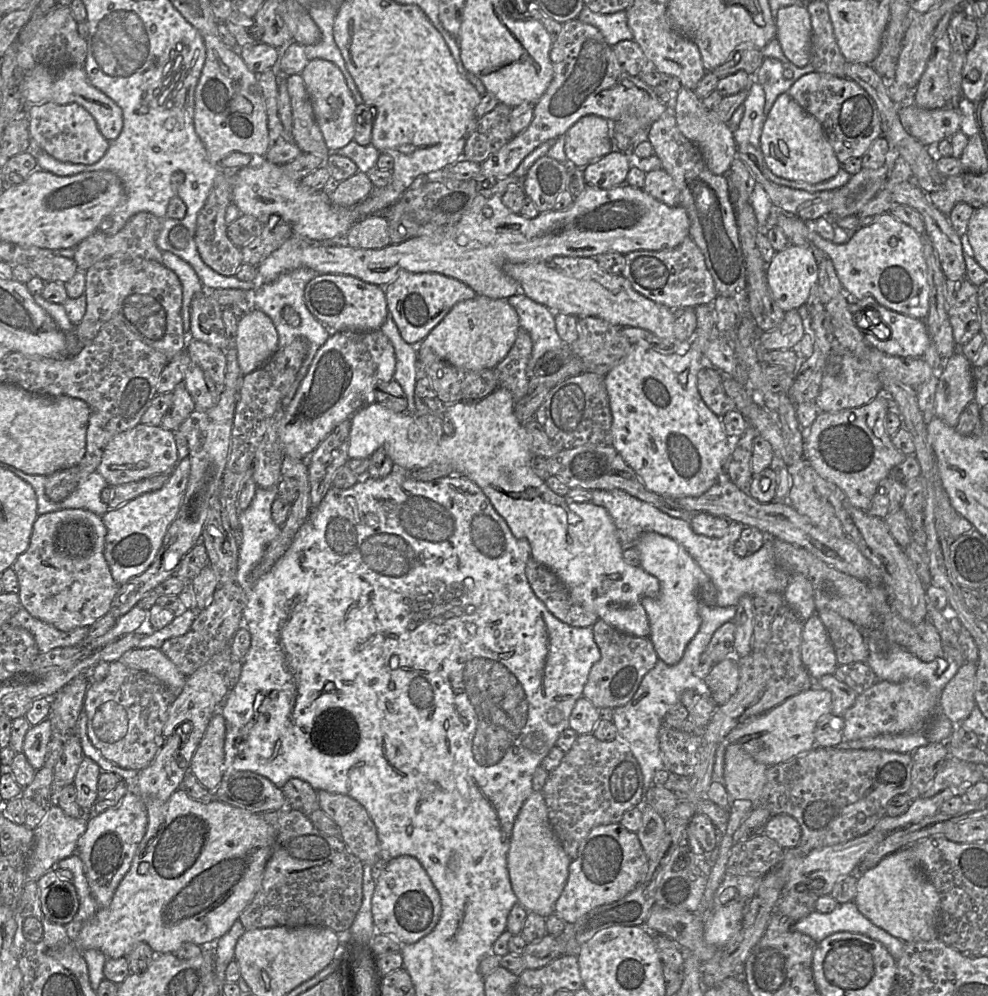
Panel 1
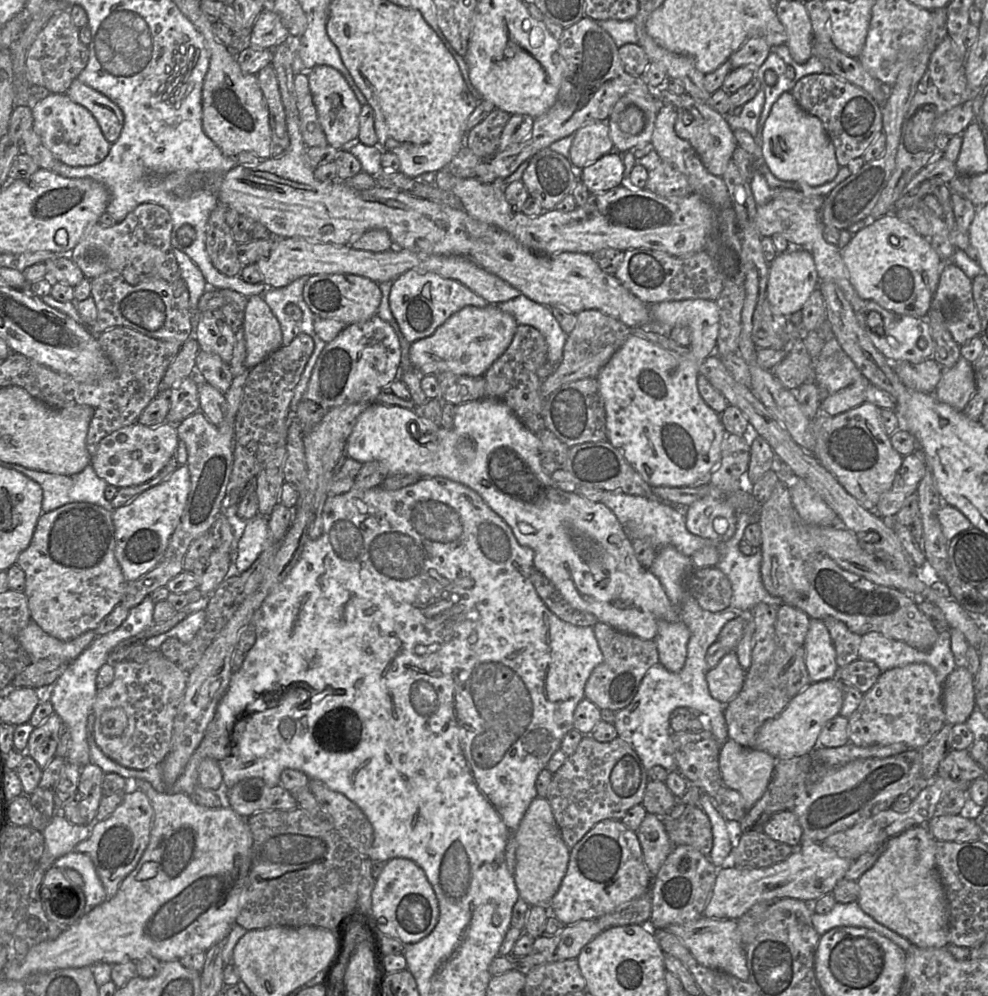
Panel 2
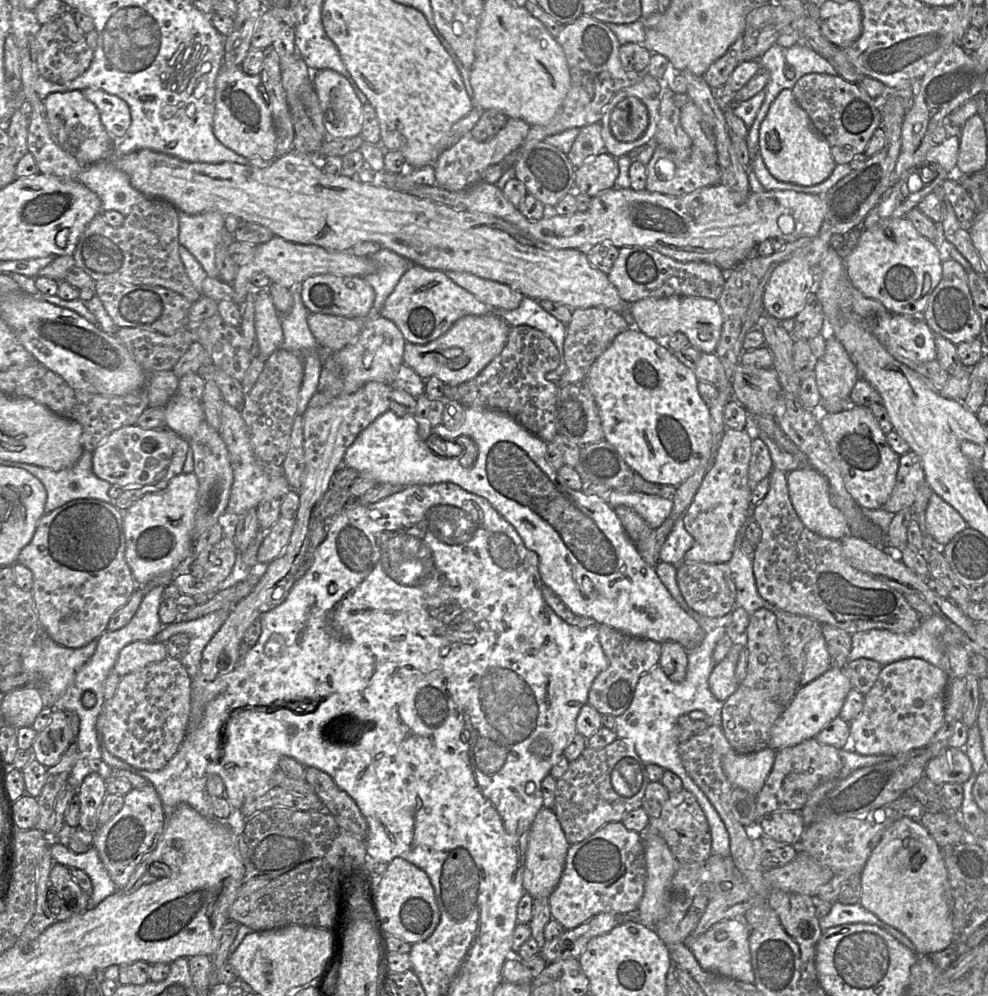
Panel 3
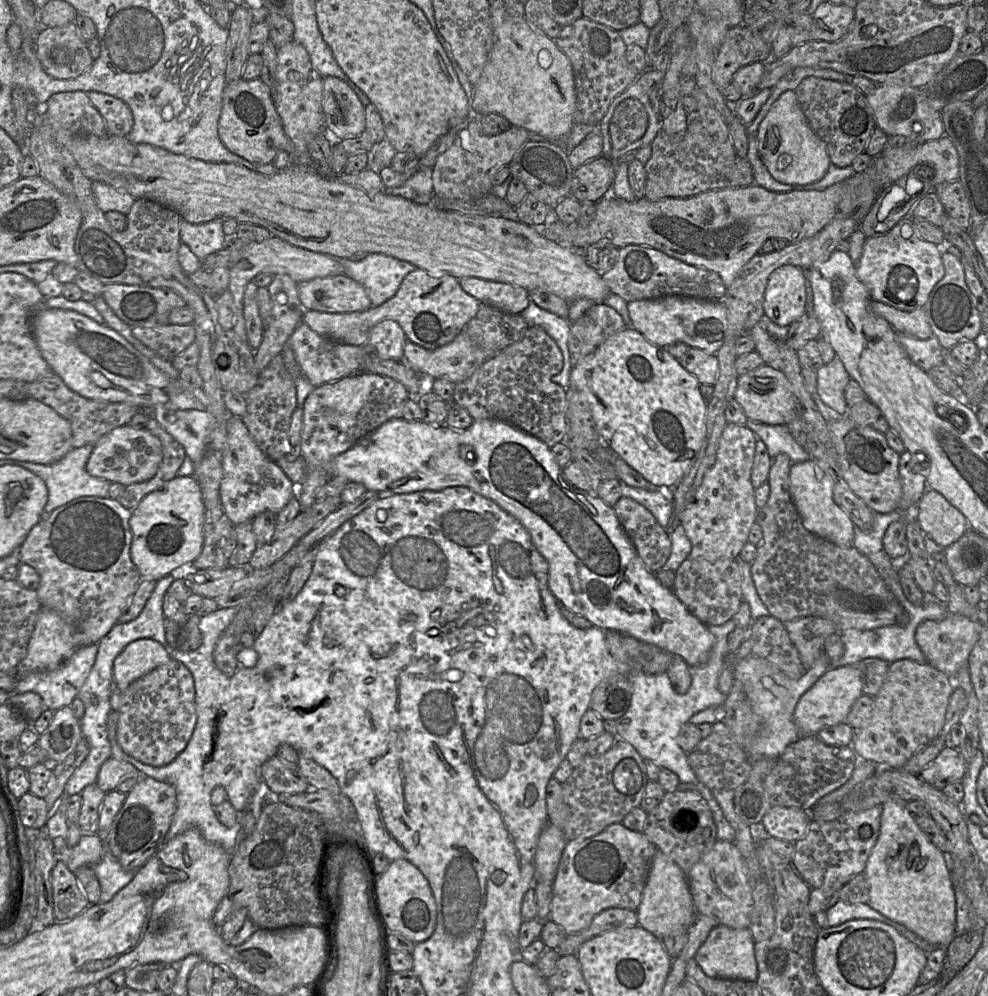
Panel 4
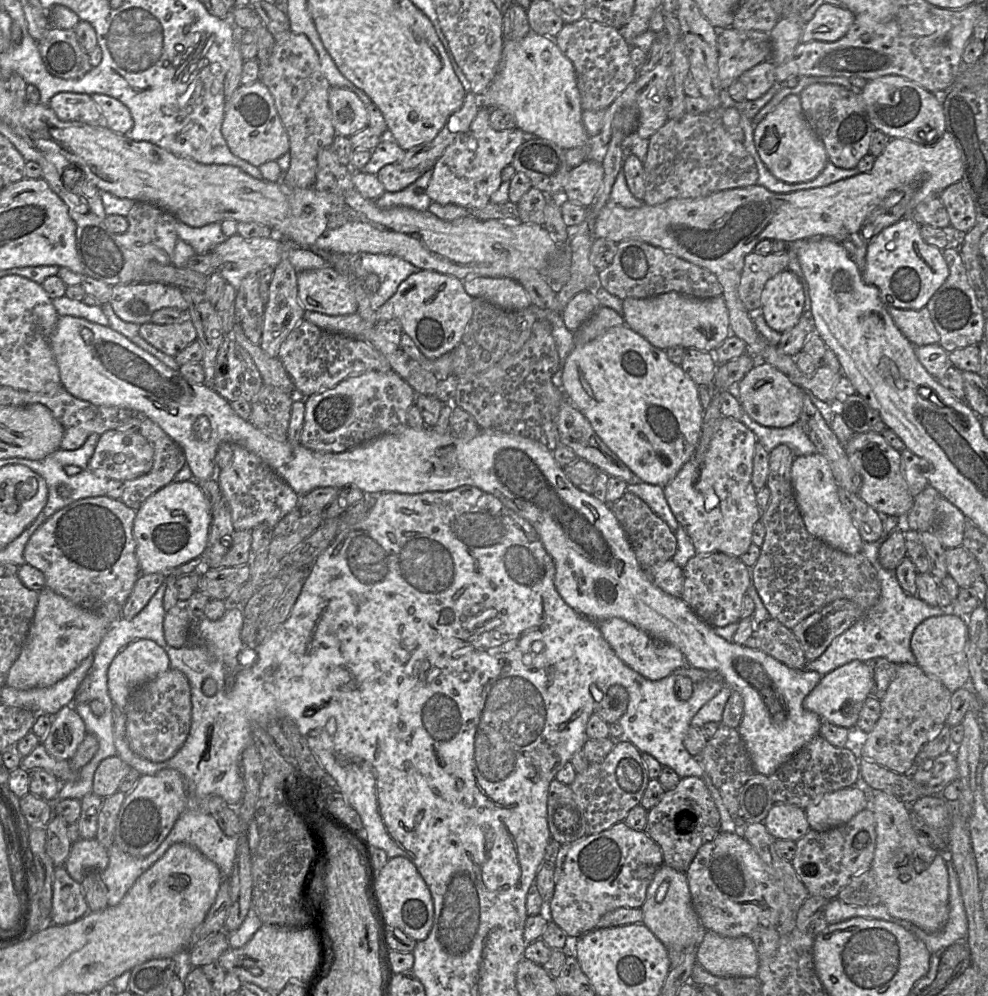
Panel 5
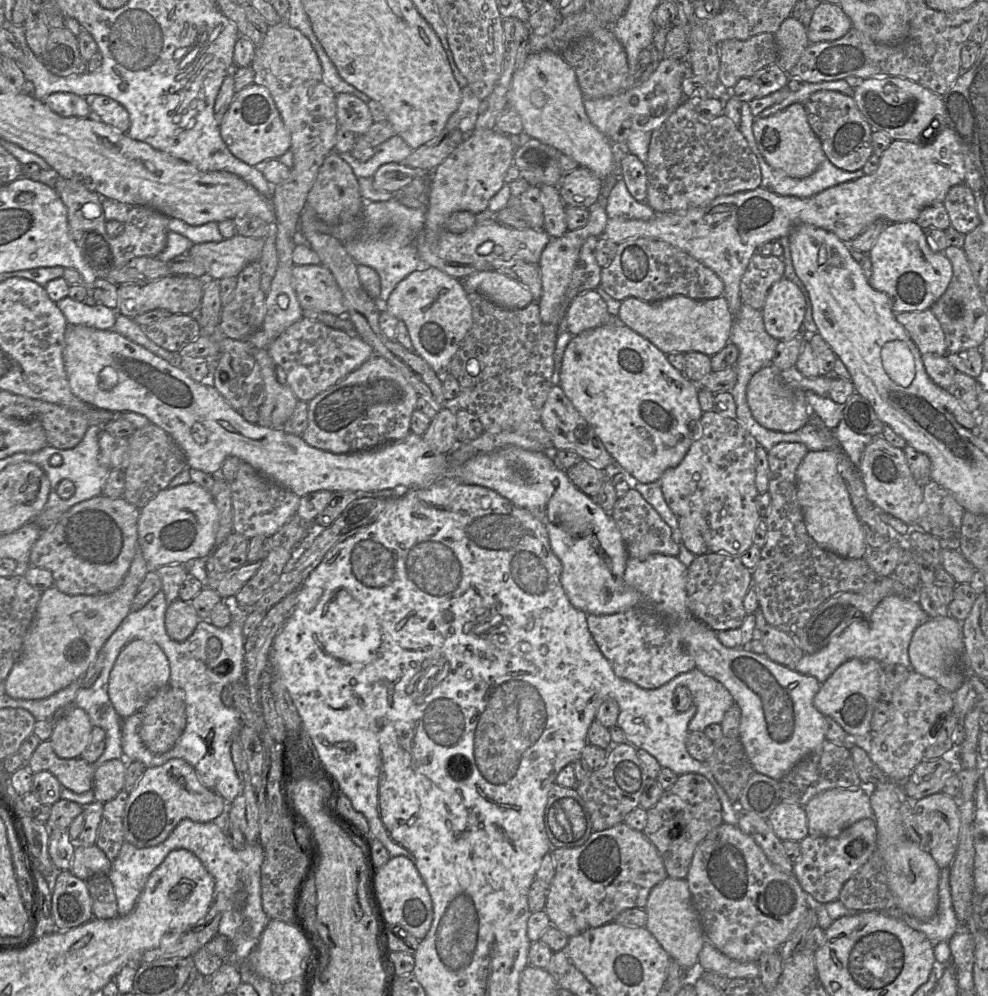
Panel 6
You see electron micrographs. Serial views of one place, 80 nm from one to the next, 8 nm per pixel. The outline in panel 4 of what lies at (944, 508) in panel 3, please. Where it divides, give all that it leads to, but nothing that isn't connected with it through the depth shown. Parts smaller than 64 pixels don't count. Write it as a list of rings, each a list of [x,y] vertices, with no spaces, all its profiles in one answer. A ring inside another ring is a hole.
[[[927,489],[920,499],[910,519],[916,519],[924,534],[931,537],[942,548],[955,543],[970,528],[966,517],[940,493]]]

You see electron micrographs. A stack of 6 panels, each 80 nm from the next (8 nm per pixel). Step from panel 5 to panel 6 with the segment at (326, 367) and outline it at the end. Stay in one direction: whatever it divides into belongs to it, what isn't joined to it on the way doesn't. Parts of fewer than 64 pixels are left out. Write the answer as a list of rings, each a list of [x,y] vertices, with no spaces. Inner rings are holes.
[[[305,317],[290,325],[268,345],[267,350],[276,366],[284,371],[285,384],[299,400],[305,402],[329,389],[377,355],[372,346],[358,334],[333,329]]]

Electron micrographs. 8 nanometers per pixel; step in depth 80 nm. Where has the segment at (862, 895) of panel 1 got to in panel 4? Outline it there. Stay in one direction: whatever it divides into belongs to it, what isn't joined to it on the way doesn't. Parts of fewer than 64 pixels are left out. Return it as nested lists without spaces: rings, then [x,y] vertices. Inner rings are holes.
[[[892,797],[882,804],[880,832],[863,872],[869,885],[868,904],[931,944],[949,945],[955,938],[956,901],[947,856],[927,838],[902,801]]]

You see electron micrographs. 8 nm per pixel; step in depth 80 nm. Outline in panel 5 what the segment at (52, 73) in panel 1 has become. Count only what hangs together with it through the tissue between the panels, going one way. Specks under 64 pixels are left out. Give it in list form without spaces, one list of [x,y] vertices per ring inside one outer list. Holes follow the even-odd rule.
[[[90,95],[102,115],[102,123],[118,134],[127,134],[133,127],[133,118],[129,109],[118,99],[104,95]]]

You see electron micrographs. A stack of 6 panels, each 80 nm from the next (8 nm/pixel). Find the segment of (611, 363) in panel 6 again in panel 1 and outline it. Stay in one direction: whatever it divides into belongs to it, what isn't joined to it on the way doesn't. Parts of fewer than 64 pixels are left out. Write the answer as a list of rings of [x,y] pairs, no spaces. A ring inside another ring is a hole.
[[[632,344],[626,359],[604,376],[612,415],[612,446],[621,455],[625,463],[634,470],[649,491],[673,499],[685,496],[697,497],[709,490],[722,478],[723,473],[727,471],[734,449],[734,442],[726,435],[721,418],[715,415],[705,405],[697,389],[697,374],[699,370],[703,367],[711,367],[704,353],[705,348],[700,348],[699,346],[689,346],[684,355],[679,355],[677,353],[662,354],[650,348],[648,345]]]

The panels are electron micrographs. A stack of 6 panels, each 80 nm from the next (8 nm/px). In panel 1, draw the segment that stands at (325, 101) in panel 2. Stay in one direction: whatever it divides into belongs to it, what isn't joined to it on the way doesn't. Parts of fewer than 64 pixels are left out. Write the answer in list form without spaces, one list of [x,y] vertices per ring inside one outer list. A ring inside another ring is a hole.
[[[316,58],[309,60],[301,72],[311,100],[314,117],[330,152],[337,151],[354,140],[356,103],[340,68],[333,62]]]

